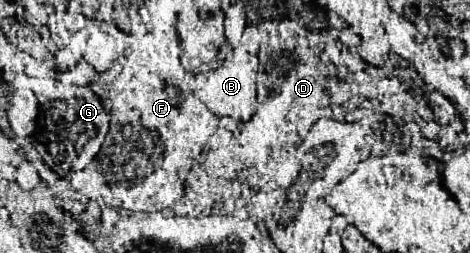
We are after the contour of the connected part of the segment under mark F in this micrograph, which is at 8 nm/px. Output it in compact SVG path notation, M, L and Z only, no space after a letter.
M93 23L101 31L107 31L115 39L115 61L111 69L99 73L99 83L111 101L109 131L105 133L99 153L91 159L87 169L99 173L101 183L101 207L159 213L171 207L183 195L183 181L191 167L191 159L201 151L209 135L217 129L217 115L209 111L191 91L191 77L181 69L177 55L169 49L169 37L163 31L125 33L111 23Z

